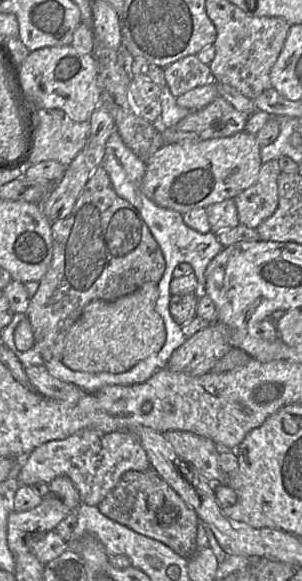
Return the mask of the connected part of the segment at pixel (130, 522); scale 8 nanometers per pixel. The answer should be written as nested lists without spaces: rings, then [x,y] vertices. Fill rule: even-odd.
[[[154,470],[124,473],[97,506],[108,518],[167,545],[186,559],[190,559],[197,551],[198,515]]]

